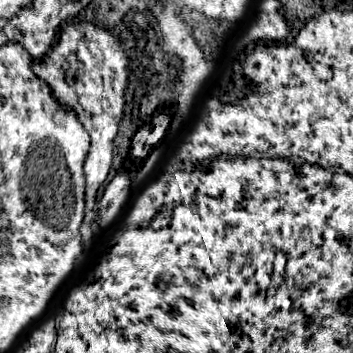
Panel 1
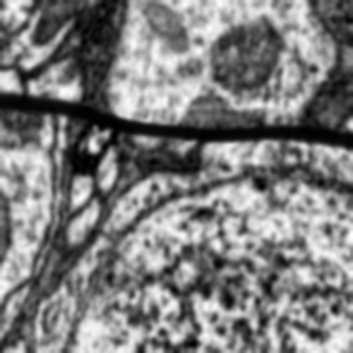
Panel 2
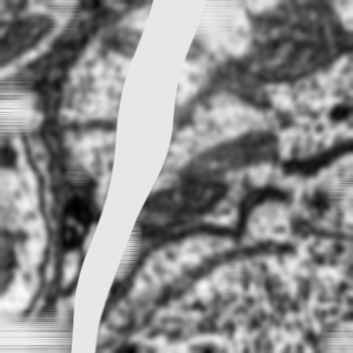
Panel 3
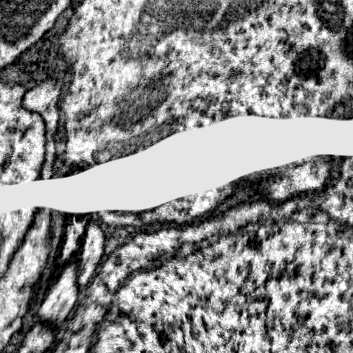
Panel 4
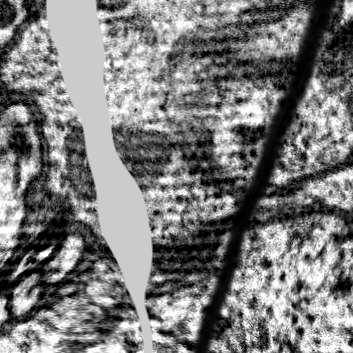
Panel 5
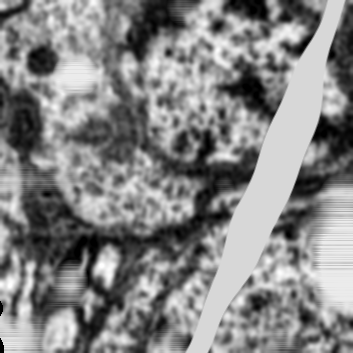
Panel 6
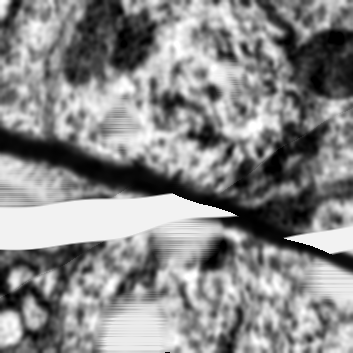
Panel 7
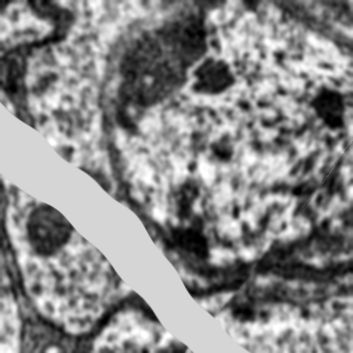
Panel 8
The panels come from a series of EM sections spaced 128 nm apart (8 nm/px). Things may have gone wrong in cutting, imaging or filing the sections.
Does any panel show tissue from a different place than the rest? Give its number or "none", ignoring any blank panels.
none

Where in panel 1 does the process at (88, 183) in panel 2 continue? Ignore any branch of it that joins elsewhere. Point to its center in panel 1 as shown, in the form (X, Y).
(115, 198)

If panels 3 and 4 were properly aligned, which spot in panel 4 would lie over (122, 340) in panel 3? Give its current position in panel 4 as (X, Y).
(99, 309)

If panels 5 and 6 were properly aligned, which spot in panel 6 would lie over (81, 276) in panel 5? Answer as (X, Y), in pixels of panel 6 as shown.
(136, 255)

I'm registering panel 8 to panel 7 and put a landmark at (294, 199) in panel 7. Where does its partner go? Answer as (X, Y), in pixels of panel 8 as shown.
(346, 222)

